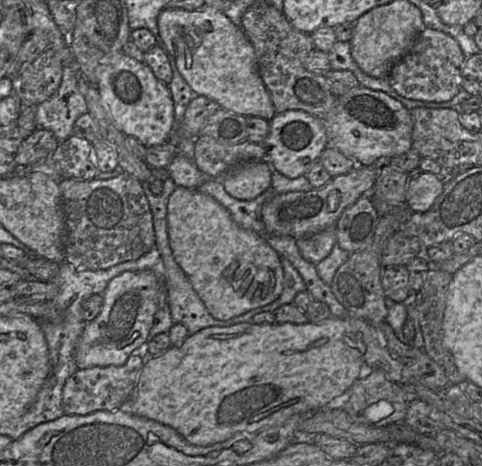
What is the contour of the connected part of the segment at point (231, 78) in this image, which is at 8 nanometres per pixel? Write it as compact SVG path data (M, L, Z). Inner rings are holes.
M164 8L157 20L159 35L192 90L216 101L220 108L270 121L275 108L260 76L254 47L241 27L216 8L187 11Z

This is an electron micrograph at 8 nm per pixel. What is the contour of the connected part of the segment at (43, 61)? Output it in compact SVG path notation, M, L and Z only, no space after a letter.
M47 48L30 64L25 64L12 79L14 92L24 105L39 105L59 89L63 64L58 53Z

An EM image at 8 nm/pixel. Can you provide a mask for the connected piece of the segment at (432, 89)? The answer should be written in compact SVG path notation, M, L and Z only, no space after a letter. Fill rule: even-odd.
M426 27L409 52L393 66L388 80L391 87L407 99L449 101L462 89L462 69L465 60L465 55L453 37Z

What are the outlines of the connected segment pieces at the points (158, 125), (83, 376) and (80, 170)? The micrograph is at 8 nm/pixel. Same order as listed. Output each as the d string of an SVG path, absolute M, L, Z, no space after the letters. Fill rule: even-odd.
M123 52L110 53L100 60L96 77L102 105L117 129L137 138L146 148L168 141L174 123L174 104L168 85L158 80L150 67Z
M131 354L123 365L79 369L67 378L62 390L65 414L87 415L100 410L117 410L130 397L144 365L140 354Z
M76 135L60 142L52 159L61 179L90 180L99 173L93 144Z

